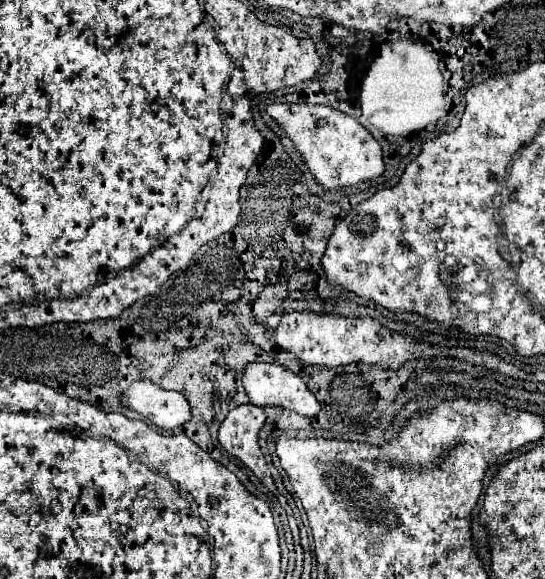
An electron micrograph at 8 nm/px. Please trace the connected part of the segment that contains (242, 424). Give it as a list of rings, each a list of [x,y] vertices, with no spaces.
[[[246,403],[228,411],[218,431],[218,443],[234,457],[238,457],[271,492],[277,491],[274,479],[266,467],[264,455],[258,447],[258,431],[266,415],[260,407]]]

